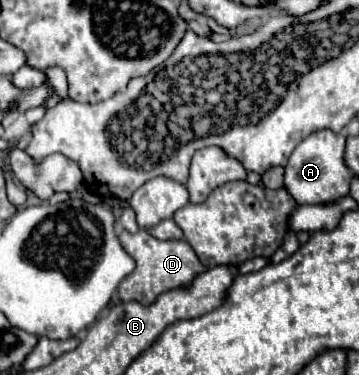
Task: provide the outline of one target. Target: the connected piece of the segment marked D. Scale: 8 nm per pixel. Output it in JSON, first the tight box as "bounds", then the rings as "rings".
{"bounds":[118,229,208,305],"rings":[[[140,229],[138,233],[122,231],[120,243],[126,249],[126,253],[136,261],[136,269],[118,285],[118,295],[122,301],[138,301],[142,305],[150,305],[158,299],[158,295],[166,291],[172,291],[178,287],[190,287],[194,277],[208,269],[200,263],[194,249],[184,239],[160,241],[160,239],[154,239],[154,235],[150,235],[148,231]]]}

